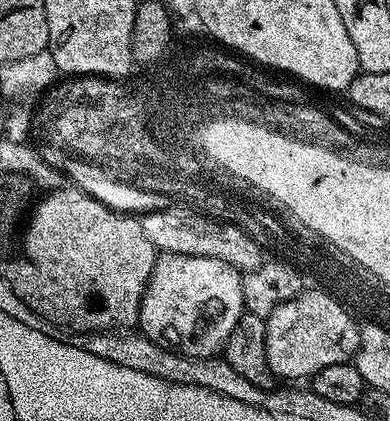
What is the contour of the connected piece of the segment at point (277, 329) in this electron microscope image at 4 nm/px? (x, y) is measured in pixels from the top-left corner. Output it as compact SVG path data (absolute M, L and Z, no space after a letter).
M308 287L305 288L304 292L300 293L294 299L290 299L286 303L282 303L278 307L274 307L274 311L265 320L264 326L266 327L266 363L270 367L273 378L280 379L280 377L289 377L289 382L296 383L299 377L304 379L310 379L318 371L322 371L322 367L330 367L334 363L342 363L343 361L351 362L355 358L356 352L360 349L360 340L356 337L356 329L354 328L354 319L352 318L351 312L331 292L325 291L320 287Z

